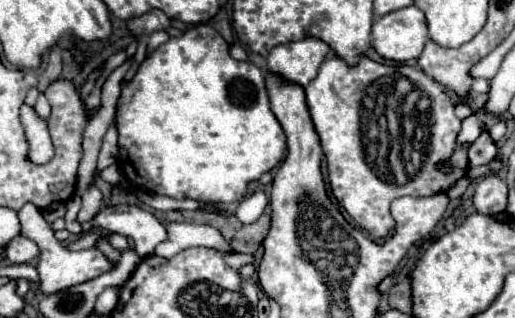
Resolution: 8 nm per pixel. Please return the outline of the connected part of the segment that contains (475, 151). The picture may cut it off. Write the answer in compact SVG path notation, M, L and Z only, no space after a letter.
M482 128L482 134L476 138L476 142L470 146L470 152L468 152L468 158L470 158L470 164L472 166L478 166L478 164L488 164L496 158L498 154L498 146L496 142L490 138L488 130Z

